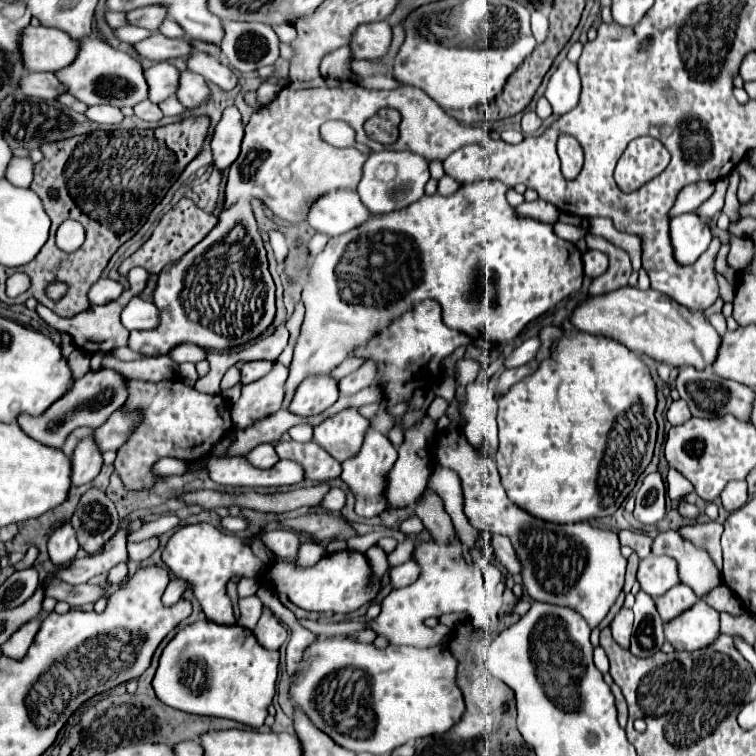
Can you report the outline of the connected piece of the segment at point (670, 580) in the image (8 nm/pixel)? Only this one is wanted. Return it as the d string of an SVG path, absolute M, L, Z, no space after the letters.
M648 556L640 560L636 580L642 592L646 592L652 598L662 596L664 592L668 592L668 588L672 588L672 584L680 582L674 560L666 556Z

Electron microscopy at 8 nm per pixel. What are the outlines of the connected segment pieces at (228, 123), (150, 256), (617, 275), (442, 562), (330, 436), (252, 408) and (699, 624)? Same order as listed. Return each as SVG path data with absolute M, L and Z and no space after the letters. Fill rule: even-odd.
M230 106L224 110L224 116L218 122L212 138L212 156L214 156L214 166L218 170L230 168L230 164L238 158L242 136L244 136L242 116L236 106Z
M182 198L166 216L162 216L162 220L158 222L152 238L140 248L136 250L130 258L126 258L120 268L118 268L118 274L120 276L126 276L130 272L130 268L134 266L142 266L146 268L148 272L152 274L160 274L160 270L170 264L170 262L176 262L178 258L182 258L188 250L192 250L200 240L204 240L208 236L208 232L218 224L218 216L214 214L208 214L204 210L200 210L190 198Z
M586 234L586 244L588 244L588 248L602 250L610 258L608 270L602 276L592 280L590 294L602 294L602 292L610 292L610 290L626 286L628 278L630 278L630 272L632 272L632 264L630 264L628 252L618 248L618 246L614 246L606 238L594 236L594 234Z
M434 540L420 544L414 550L414 558L422 564L420 578L412 586L390 592L382 600L382 612L378 614L378 618L368 622L368 628L376 632L376 636L384 636L390 644L432 648L428 646L428 642L436 642L436 644L444 642L446 636L442 636L440 626L428 628L424 626L424 620L430 616L442 616L448 612L466 612L466 608L474 598L474 590L482 580L476 568L470 568L470 564L462 564L462 560L456 558L458 552L462 552L462 544L450 544L446 548L442 548L440 544L434 544Z
M348 408L316 426L314 442L320 444L332 458L344 462L358 454L368 428L370 422L360 416L356 408Z
M276 362L266 376L242 386L242 394L238 402L232 406L232 420L236 430L242 430L254 424L254 420L260 420L262 416L270 416L276 410L280 410L284 400L286 376L288 368Z
M702 600L664 624L664 638L674 646L674 650L694 652L716 640L718 634L720 614Z

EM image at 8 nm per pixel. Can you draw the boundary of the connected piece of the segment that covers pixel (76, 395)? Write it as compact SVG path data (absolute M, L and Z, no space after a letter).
M90 370L80 380L74 380L74 388L70 388L46 412L42 412L40 416L22 412L16 420L18 420L18 426L24 430L24 434L28 434L32 440L46 444L50 448L62 448L64 440L72 430L80 426L90 426L90 428L102 426L108 420L108 416L126 402L126 396L128 392L126 392L122 374L114 370Z

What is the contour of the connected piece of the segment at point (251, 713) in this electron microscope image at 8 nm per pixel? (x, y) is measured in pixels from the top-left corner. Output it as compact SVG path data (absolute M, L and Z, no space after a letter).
M210 620L182 628L164 648L156 670L156 696L170 708L190 714L230 718L260 728L276 694L279 651L262 648L242 626L222 626Z

